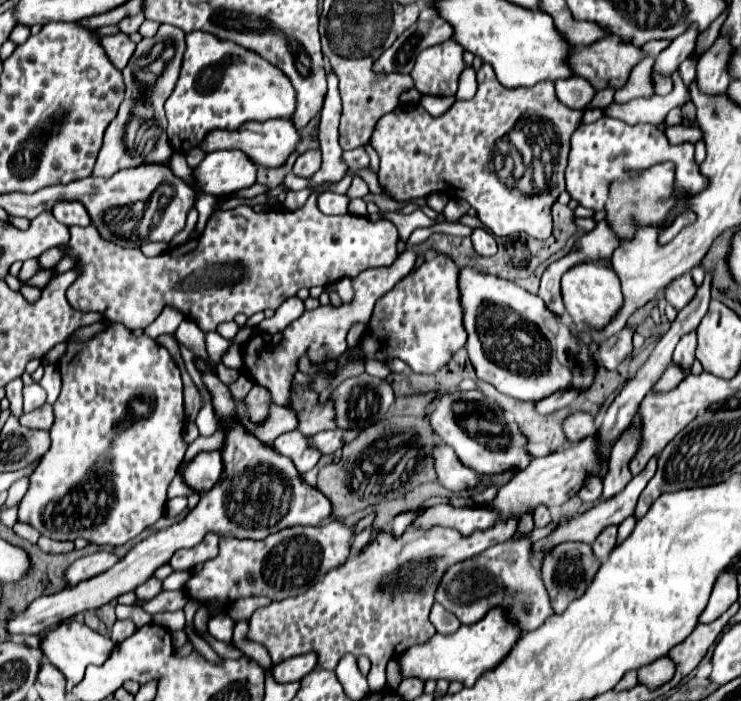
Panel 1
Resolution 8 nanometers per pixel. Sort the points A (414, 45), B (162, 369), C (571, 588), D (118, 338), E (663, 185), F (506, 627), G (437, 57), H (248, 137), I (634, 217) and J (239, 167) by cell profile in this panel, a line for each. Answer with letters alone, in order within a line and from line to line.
A
B D
C
E I
F
G
H
J

